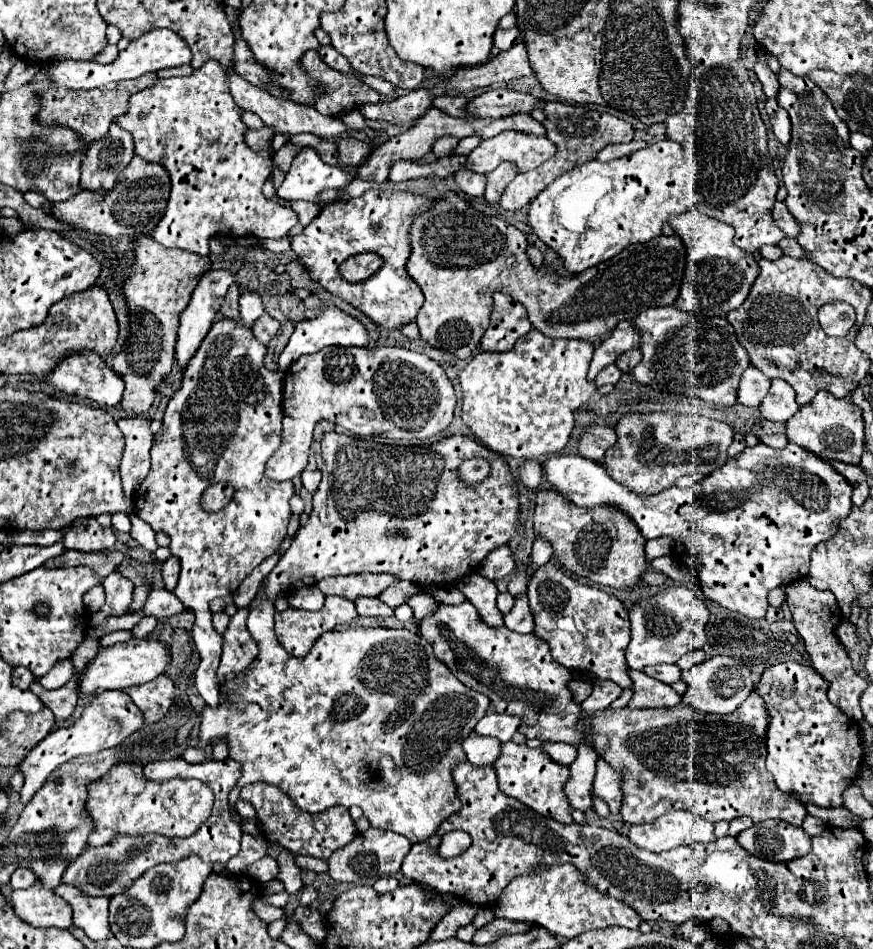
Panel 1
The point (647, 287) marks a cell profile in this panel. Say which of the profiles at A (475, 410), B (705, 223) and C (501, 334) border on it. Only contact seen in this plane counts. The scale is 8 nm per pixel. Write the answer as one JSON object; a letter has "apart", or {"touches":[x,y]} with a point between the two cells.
{"A":{"touches":[560,337]},"B":{"touches":[682,242]},"C":{"touches":[492,309]}}

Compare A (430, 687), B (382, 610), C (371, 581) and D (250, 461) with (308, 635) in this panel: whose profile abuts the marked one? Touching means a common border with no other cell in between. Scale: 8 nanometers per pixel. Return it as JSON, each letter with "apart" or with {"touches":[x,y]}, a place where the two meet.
{"A":{"touches":[312,643]},"B":{"touches":[355,608]},"C":{"touches":[341,596]},"D":"apart"}

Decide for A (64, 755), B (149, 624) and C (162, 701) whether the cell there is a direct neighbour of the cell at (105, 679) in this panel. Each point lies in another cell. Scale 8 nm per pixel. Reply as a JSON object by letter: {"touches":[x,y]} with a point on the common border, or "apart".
{"A":{"touches":[110,689]},"B":{"touches":[140,638]},"C":{"touches":[146,682]}}

